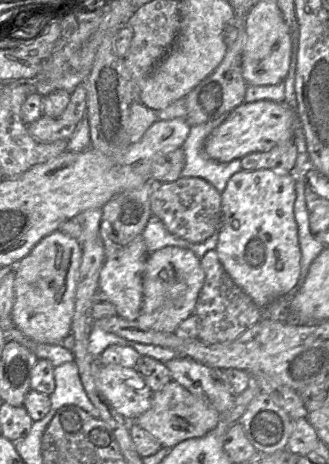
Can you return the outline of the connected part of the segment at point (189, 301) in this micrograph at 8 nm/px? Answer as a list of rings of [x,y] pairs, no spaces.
[[[168,246],[150,253],[143,273],[143,303],[136,322],[145,330],[175,332],[178,325],[194,313],[204,281],[201,258],[193,251]]]

